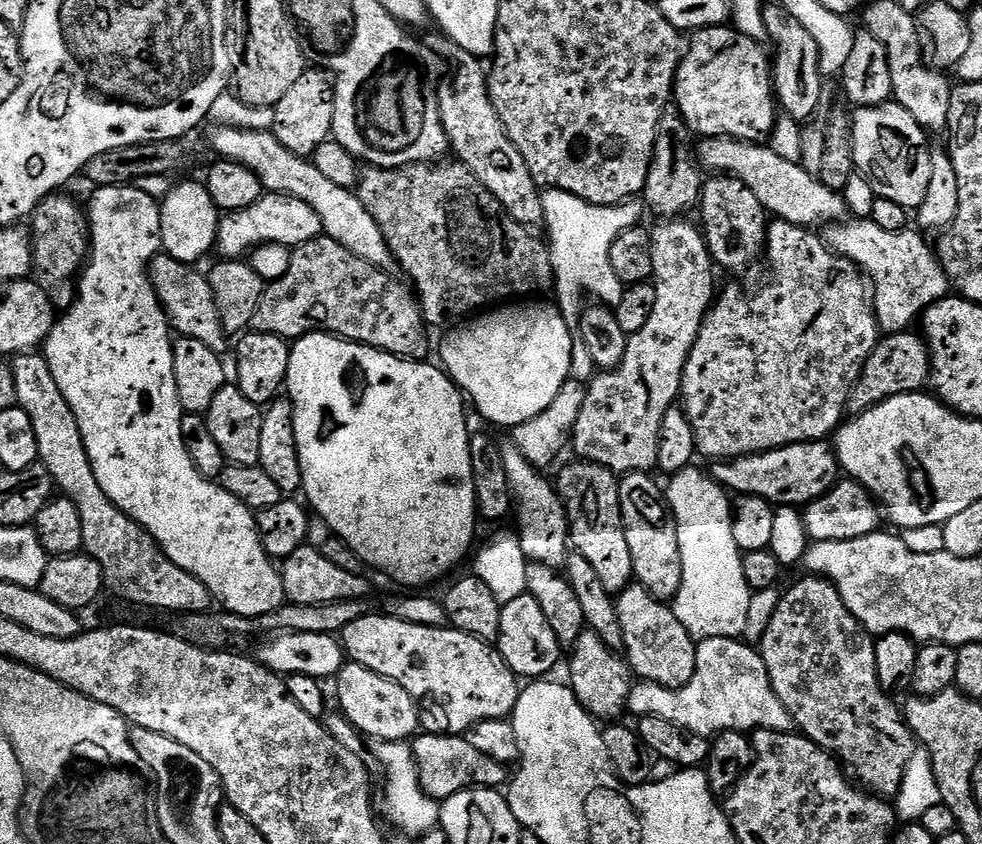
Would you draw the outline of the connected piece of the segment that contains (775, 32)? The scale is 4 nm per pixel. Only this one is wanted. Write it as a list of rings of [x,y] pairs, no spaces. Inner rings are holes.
[[[774,2],[765,3],[762,18],[766,21],[768,40],[776,47],[772,60],[772,86],[776,93],[779,111],[785,116],[808,122],[817,115],[820,106],[820,51],[818,42],[810,38],[810,30],[782,6]],[[816,112],[816,113],[815,113]]]

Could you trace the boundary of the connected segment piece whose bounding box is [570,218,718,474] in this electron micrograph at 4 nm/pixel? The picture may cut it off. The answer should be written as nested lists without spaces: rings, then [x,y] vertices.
[[[668,218],[657,223],[660,224],[657,228],[651,229],[654,258],[652,280],[656,285],[654,314],[650,314],[642,330],[628,337],[626,352],[618,357],[617,364],[620,365],[601,376],[600,373],[593,375],[587,381],[585,401],[571,430],[570,448],[576,451],[575,455],[579,459],[601,464],[617,474],[651,473],[656,468],[658,430],[662,426],[662,418],[666,410],[677,403],[688,355],[718,292],[716,280],[712,277],[714,261],[708,252],[708,243],[704,241],[704,233],[695,223],[687,224],[686,221],[684,218]]]

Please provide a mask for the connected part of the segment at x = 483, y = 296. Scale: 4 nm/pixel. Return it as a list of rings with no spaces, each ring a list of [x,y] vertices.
[[[448,162],[407,164],[401,168],[368,166],[358,176],[359,198],[366,210],[370,210],[374,222],[378,222],[397,265],[401,269],[404,267],[403,275],[410,281],[420,301],[420,311],[424,313],[424,323],[428,326],[448,326],[497,302],[528,298],[531,292],[544,292],[551,286],[554,275],[549,245],[541,237],[540,241],[531,236],[533,233],[528,226],[505,215],[498,198],[466,165],[444,163]]]

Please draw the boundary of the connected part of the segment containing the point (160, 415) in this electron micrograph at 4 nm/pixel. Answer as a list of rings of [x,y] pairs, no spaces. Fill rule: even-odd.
[[[106,186],[96,188],[93,191],[92,201],[86,204],[86,215],[88,217],[88,227],[90,229],[90,247],[88,250],[87,261],[79,273],[76,288],[76,301],[72,304],[72,309],[68,313],[61,315],[56,321],[56,325],[50,330],[47,340],[42,345],[42,355],[44,361],[50,366],[50,374],[54,374],[54,382],[58,382],[58,390],[62,390],[62,398],[74,410],[74,418],[78,422],[78,430],[82,430],[82,442],[86,446],[86,454],[90,458],[90,466],[94,470],[94,478],[98,478],[98,486],[106,490],[106,498],[118,506],[134,522],[138,522],[147,532],[156,539],[156,544],[182,570],[194,574],[210,590],[213,601],[217,605],[221,604],[225,613],[233,616],[245,618],[255,618],[258,616],[269,616],[271,612],[276,612],[283,608],[286,603],[280,568],[275,564],[273,557],[266,554],[266,550],[260,541],[260,535],[256,529],[256,518],[252,509],[247,508],[234,494],[221,488],[219,483],[214,480],[202,478],[190,462],[190,454],[186,454],[186,446],[182,442],[182,418],[186,415],[184,407],[178,402],[178,386],[174,382],[174,354],[172,346],[173,337],[170,335],[170,325],[167,316],[164,315],[164,307],[155,294],[148,296],[107,296],[104,287],[112,288],[115,284],[137,284],[140,288],[147,289],[150,284],[150,265],[155,256],[161,255],[160,246],[160,205],[158,200],[148,193],[135,186]]]

